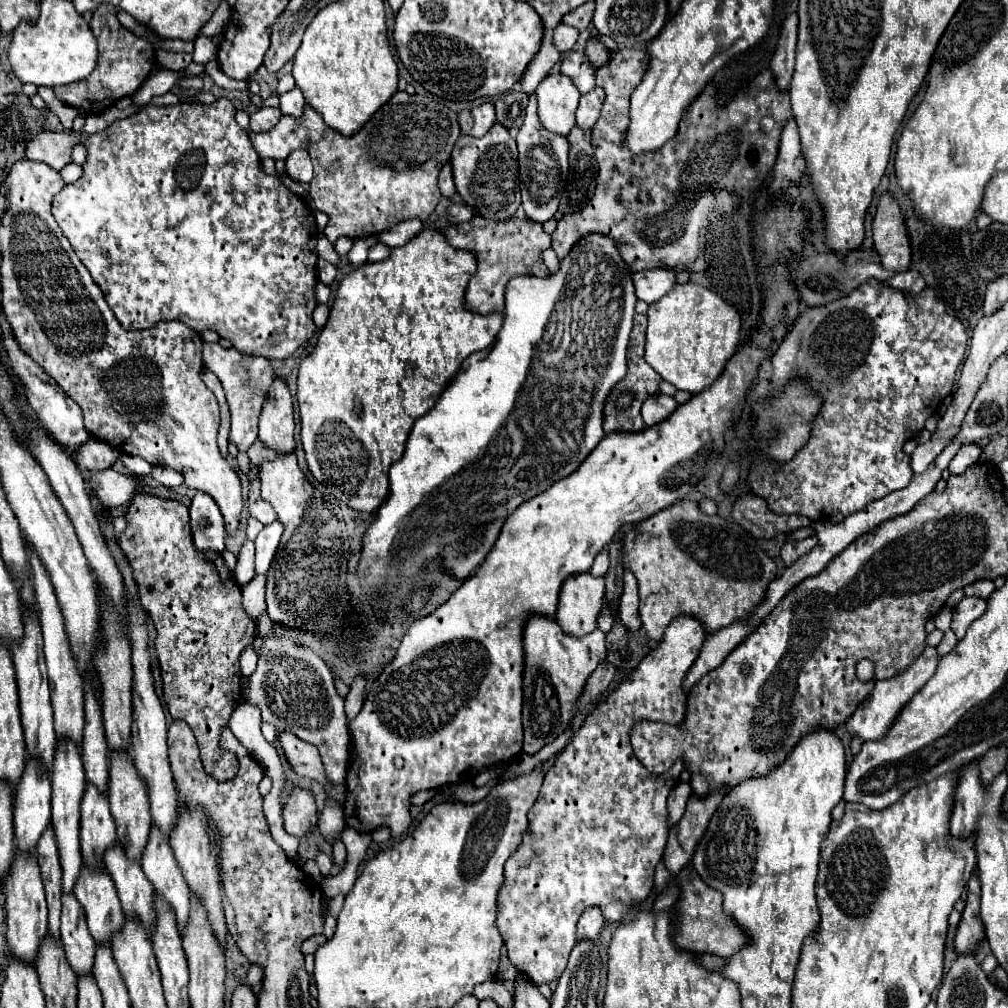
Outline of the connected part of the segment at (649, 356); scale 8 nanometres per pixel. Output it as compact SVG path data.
M674 285L662 299L650 305L646 315L646 361L676 389L694 395L704 391L724 373L726 363L736 353L742 319L730 303L702 285Z

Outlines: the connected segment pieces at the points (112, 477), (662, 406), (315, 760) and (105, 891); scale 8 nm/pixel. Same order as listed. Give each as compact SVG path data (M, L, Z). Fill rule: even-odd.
M114 469L90 473L88 485L90 485L94 497L100 503L106 503L106 507L110 507L110 509L126 505L126 501L130 501L136 491L134 479L130 475L116 473Z
M662 393L650 395L650 399L646 399L646 403L642 405L642 419L648 427L658 425L664 419L668 419L676 407L678 407L678 403L674 397L668 397Z
M288 731L280 735L280 741L282 741L286 759L292 765L292 769L300 777L308 777L308 779L320 781L324 785L326 793L342 803L342 799L344 799L344 787L332 787L328 783L328 779L324 775L324 765L322 765L318 749L312 743L306 743L306 741L302 741L300 737L296 737L294 733L288 733Z
M82 863L80 877L74 885L74 895L84 907L88 927L96 943L110 943L112 933L124 923L124 913L114 881L110 879L104 863L96 869Z

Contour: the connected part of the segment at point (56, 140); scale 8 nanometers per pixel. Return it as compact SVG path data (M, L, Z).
M44 131L30 141L30 149L26 149L26 159L42 161L52 169L60 171L64 165L72 163L72 149L80 143L80 133L54 133Z

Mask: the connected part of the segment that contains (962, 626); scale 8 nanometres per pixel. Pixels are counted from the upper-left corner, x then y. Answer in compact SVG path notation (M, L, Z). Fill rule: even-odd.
M964 597L958 607L954 609L954 617L952 617L952 631L956 633L958 639L962 639L966 635L966 629L972 621L976 621L978 617L982 617L986 611L986 601L980 597Z

